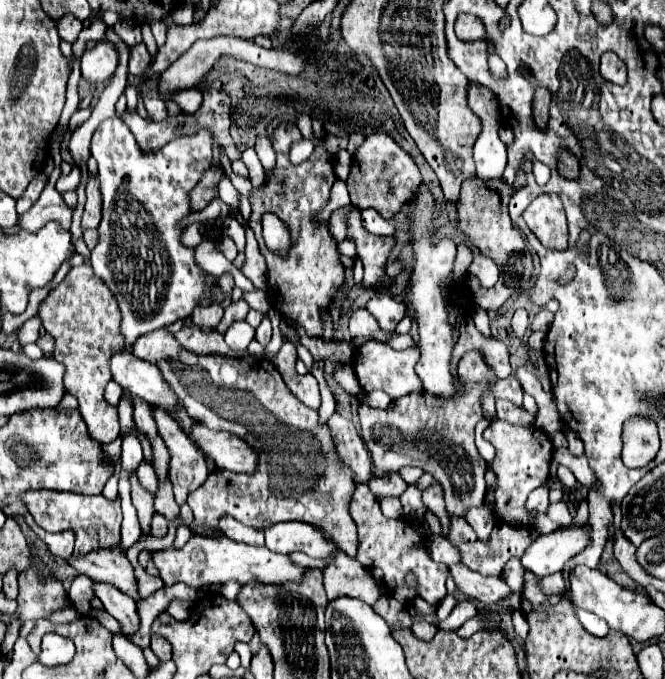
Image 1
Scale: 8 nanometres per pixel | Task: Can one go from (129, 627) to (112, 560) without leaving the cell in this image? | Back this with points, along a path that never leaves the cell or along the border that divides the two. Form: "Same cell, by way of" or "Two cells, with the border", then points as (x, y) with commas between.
Two cells, with the border (97, 582), (113, 585), (113, 588), (119, 589), (122, 593), (125, 593), (125, 596), (130, 596), (134, 601), (137, 602)

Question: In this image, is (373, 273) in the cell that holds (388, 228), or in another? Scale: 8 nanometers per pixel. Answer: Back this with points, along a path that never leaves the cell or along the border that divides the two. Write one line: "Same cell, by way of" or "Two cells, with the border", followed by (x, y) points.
Two cells, with the border (360, 210), (361, 224), (364, 226), (364, 229), (366, 229), (366, 231), (369, 231), (374, 235), (381, 235), (384, 237), (393, 236)

